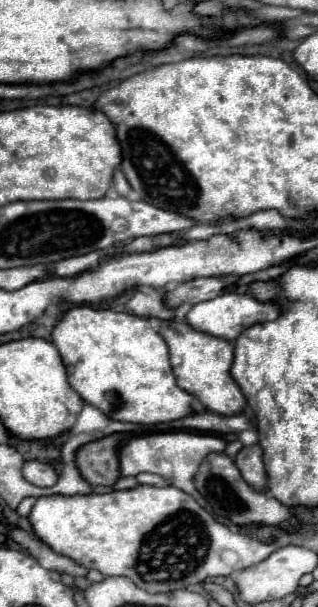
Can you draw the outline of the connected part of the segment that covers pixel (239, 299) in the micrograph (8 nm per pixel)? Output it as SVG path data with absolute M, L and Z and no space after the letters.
M224 293L218 295L210 301L202 301L196 303L188 313L186 313L186 323L190 327L194 327L196 331L226 339L226 341L234 341L246 327L252 327L254 323L264 323L264 321L272 321L280 315L280 307L276 303L258 303L252 295L238 295L238 293Z

